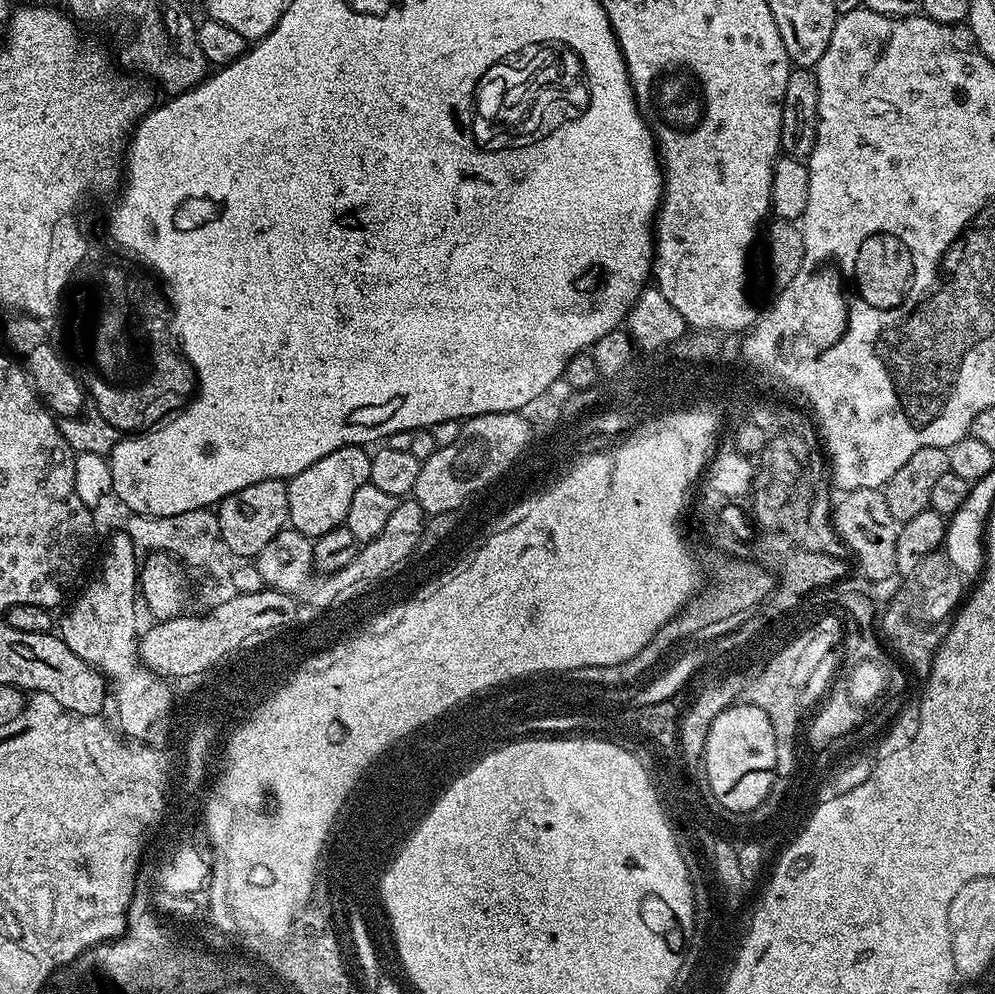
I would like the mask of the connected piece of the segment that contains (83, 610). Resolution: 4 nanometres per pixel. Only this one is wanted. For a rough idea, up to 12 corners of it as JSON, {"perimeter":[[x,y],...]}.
{"perimeter":[[107,537],[100,573],[58,620],[110,685],[119,729],[165,719],[174,688],[144,667],[138,549]]}

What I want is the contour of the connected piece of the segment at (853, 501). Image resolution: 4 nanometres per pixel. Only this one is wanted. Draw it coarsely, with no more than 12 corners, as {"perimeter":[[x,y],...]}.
{"perimeter":[[883,491],[843,493],[832,525],[871,582],[895,573]]}

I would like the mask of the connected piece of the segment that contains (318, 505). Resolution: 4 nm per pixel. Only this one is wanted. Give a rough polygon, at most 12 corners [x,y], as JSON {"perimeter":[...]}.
{"perimeter":[[367,447],[318,458],[287,481],[288,524],[319,538],[369,483]]}

